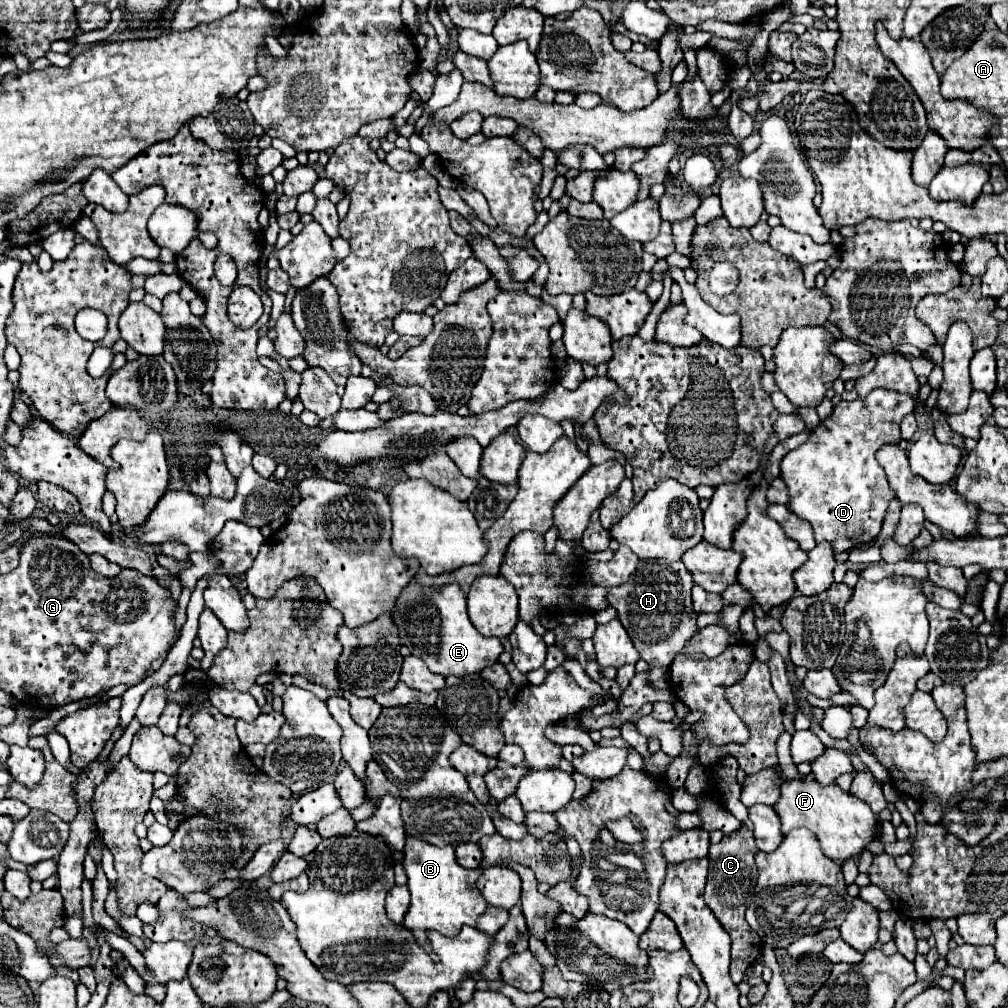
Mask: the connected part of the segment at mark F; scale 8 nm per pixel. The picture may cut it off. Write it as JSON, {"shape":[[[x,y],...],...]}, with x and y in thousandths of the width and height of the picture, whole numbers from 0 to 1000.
{"shape":[[[779,774],[775,778],[775,792],[767,800],[775,812],[777,827],[787,821],[801,819],[813,833],[816,847],[828,855],[838,855],[854,847],[862,835],[866,835],[870,825],[870,813],[866,804],[842,786],[836,786],[830,778],[813,780],[809,774]]]}

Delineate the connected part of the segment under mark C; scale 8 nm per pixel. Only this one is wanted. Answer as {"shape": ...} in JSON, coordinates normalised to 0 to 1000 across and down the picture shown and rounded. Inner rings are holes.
{"shape":[[[741,819],[719,829],[713,837],[705,837],[703,841],[703,871],[699,879],[699,895],[725,929],[725,968],[729,976],[735,976],[739,962],[751,952],[755,944],[753,927],[749,927],[739,915],[741,893],[747,887],[751,875],[751,861],[747,853],[749,845],[751,845],[749,831]]]}

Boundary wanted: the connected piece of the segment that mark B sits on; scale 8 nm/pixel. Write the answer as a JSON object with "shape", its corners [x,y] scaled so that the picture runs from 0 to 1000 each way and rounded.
{"shape":[[[406,829],[402,837],[400,859],[406,871],[404,879],[408,883],[408,899],[402,907],[400,917],[412,925],[414,933],[424,942],[426,937],[422,933],[422,923],[434,923],[439,929],[451,929],[455,927],[459,917],[471,919],[473,909],[481,905],[483,895],[477,889],[477,885],[471,881],[471,875],[479,863],[455,859],[449,839],[434,841],[434,839],[426,839],[426,835]]]}

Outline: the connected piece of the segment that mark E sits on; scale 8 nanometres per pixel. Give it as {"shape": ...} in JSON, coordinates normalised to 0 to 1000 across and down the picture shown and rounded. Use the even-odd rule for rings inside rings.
{"shape":[[[406,577],[402,585],[396,589],[392,605],[390,605],[390,615],[392,621],[396,623],[396,633],[398,639],[408,645],[408,649],[420,653],[420,657],[426,661],[428,667],[438,669],[438,671],[463,671],[477,667],[479,663],[491,659],[499,647],[499,639],[495,633],[483,633],[471,625],[463,611],[463,601],[461,601],[461,589],[453,579],[443,579],[438,585],[422,585],[414,577]]]}

